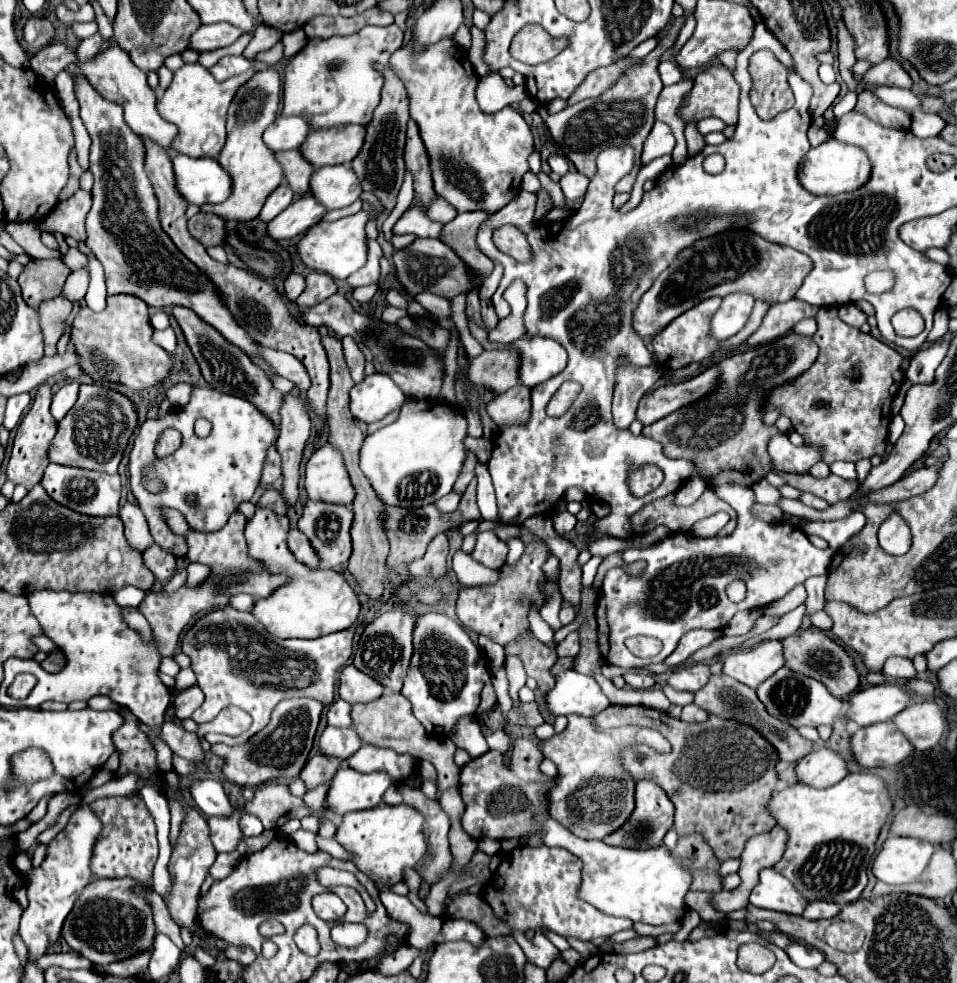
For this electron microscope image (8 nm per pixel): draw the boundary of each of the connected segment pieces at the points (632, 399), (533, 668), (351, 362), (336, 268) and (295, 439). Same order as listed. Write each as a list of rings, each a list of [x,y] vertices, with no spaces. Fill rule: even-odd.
[[[622,367],[616,375],[616,391],[612,403],[614,425],[618,429],[628,429],[636,417],[638,401],[654,389],[662,377],[660,367]]]
[[[530,631],[524,633],[520,639],[508,643],[504,651],[508,655],[518,655],[522,659],[526,673],[538,681],[540,691],[546,693],[548,689],[554,687],[550,667],[556,663],[556,653],[548,649],[542,641],[538,641]]]
[[[350,336],[342,339],[342,348],[346,363],[352,373],[352,379],[356,383],[360,383],[364,379],[364,361],[366,361],[364,353],[358,349],[357,344]]]
[[[358,211],[356,215],[338,219],[338,221],[320,221],[318,225],[310,227],[306,235],[298,241],[296,253],[302,259],[302,263],[314,271],[326,273],[332,279],[348,279],[352,273],[356,273],[366,263],[368,245],[366,245],[366,223],[370,213]]]
[[[284,397],[282,405],[280,435],[276,439],[276,449],[282,455],[282,497],[288,509],[298,501],[298,465],[302,461],[302,449],[310,435],[310,419],[306,413],[306,403],[302,397]]]

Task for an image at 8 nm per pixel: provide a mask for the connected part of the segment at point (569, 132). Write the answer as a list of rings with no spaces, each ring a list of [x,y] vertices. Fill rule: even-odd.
[[[676,19],[676,25],[670,25],[670,29],[668,29],[666,37],[660,41],[660,45],[657,45],[652,53],[648,53],[640,65],[628,67],[616,79],[616,83],[608,91],[604,91],[602,95],[598,95],[594,99],[584,99],[584,101],[570,105],[564,111],[554,113],[554,115],[550,115],[548,107],[542,103],[536,109],[538,115],[544,119],[544,123],[548,125],[548,131],[550,131],[552,139],[556,141],[556,145],[576,165],[576,169],[588,177],[596,175],[596,155],[602,149],[612,147],[612,145],[634,147],[634,159],[636,159],[634,169],[626,177],[622,177],[622,181],[616,183],[616,193],[624,193],[624,191],[630,193],[632,185],[636,181],[636,175],[640,171],[638,161],[640,161],[642,145],[654,125],[654,105],[656,105],[656,99],[658,99],[662,87],[664,87],[660,81],[660,75],[658,75],[658,65],[660,65],[664,49],[668,49],[676,41],[680,27],[682,27],[682,19]]]

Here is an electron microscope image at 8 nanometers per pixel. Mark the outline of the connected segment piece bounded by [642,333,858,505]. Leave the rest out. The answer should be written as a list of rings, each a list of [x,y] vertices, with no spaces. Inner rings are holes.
[[[788,333],[784,335],[784,339],[756,347],[752,351],[726,357],[718,363],[722,375],[718,379],[718,387],[710,395],[644,427],[642,435],[660,441],[666,457],[692,461],[692,465],[696,465],[696,471],[692,471],[690,477],[700,477],[710,489],[722,483],[754,485],[768,473],[776,473],[780,477],[788,477],[788,485],[800,491],[814,493],[826,499],[830,505],[846,501],[858,489],[856,479],[850,481],[832,473],[824,479],[816,479],[810,473],[784,473],[772,465],[772,459],[768,455],[768,441],[776,433],[780,433],[774,425],[764,425],[764,403],[768,399],[768,393],[784,383],[790,383],[792,379],[798,379],[812,367],[816,357],[818,345],[814,343],[814,339],[796,333]]]

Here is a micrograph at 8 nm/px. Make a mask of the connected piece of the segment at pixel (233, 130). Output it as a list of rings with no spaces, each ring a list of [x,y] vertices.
[[[274,69],[254,73],[238,91],[236,103],[228,107],[228,139],[218,155],[218,163],[232,175],[232,195],[218,205],[206,204],[201,212],[228,217],[228,221],[252,221],[258,217],[266,197],[284,181],[280,163],[264,145],[262,133],[276,119],[280,107],[280,75]]]

